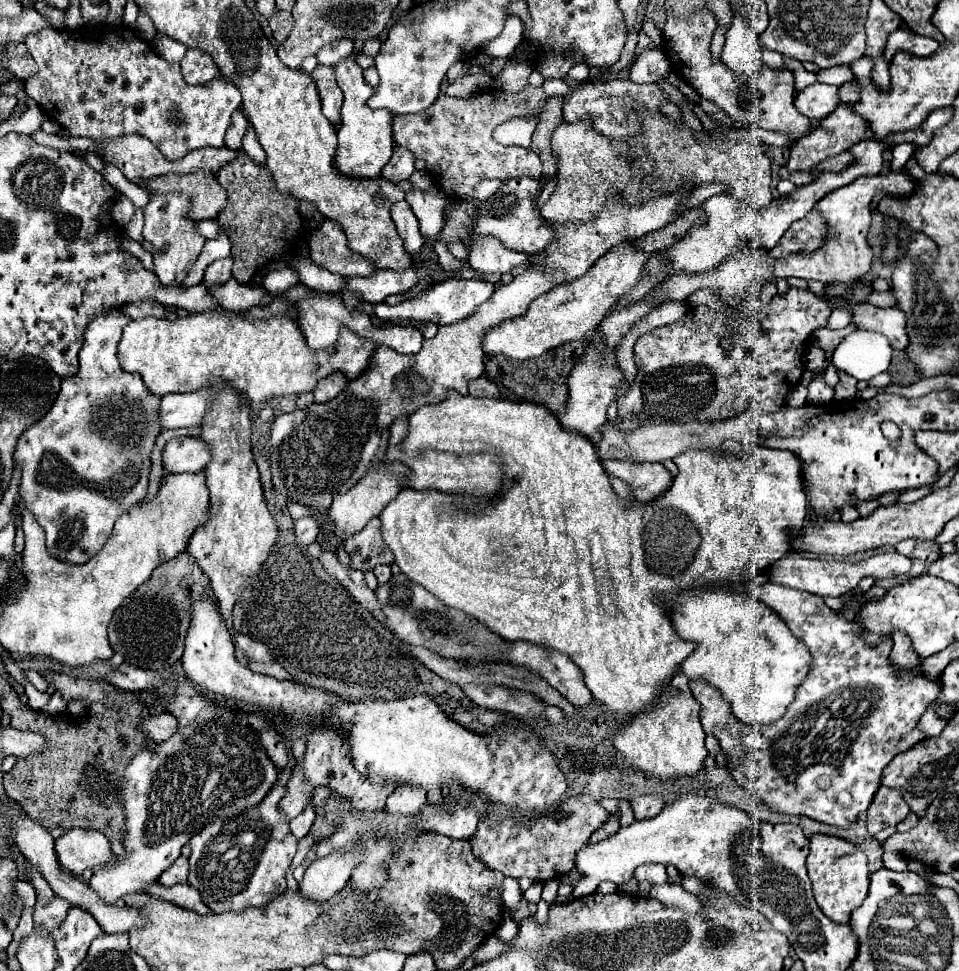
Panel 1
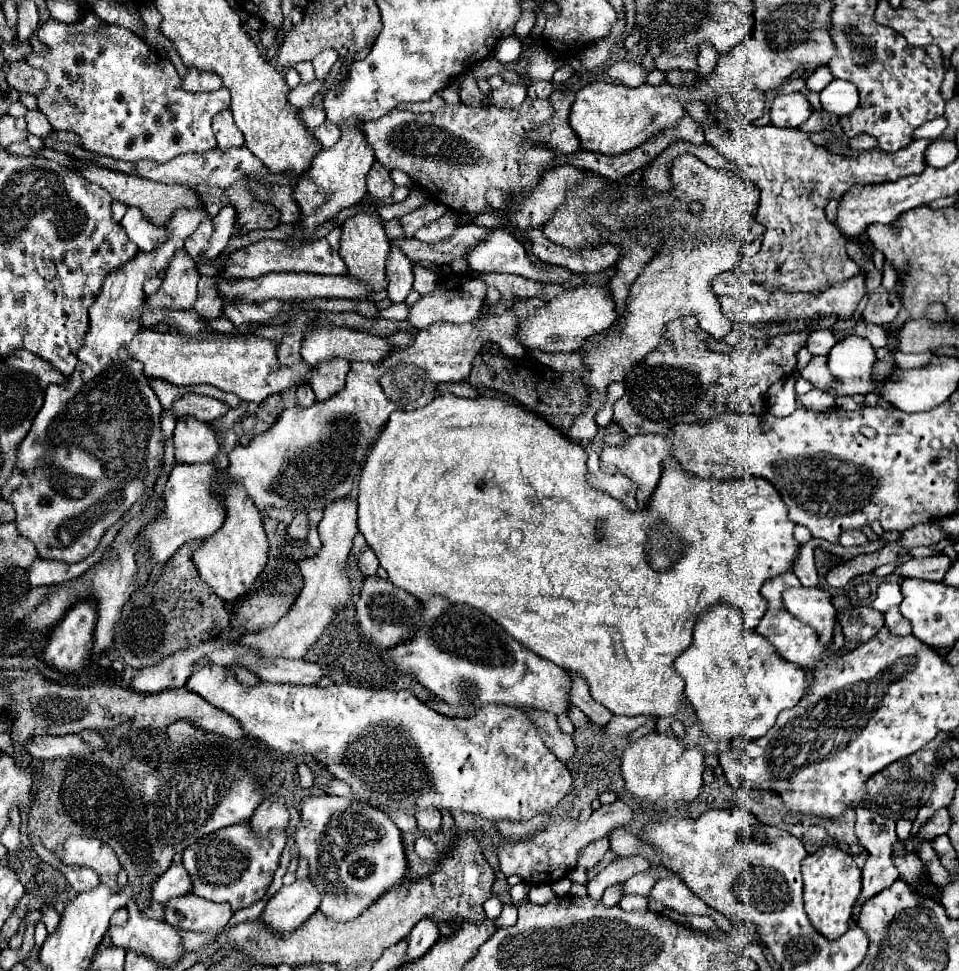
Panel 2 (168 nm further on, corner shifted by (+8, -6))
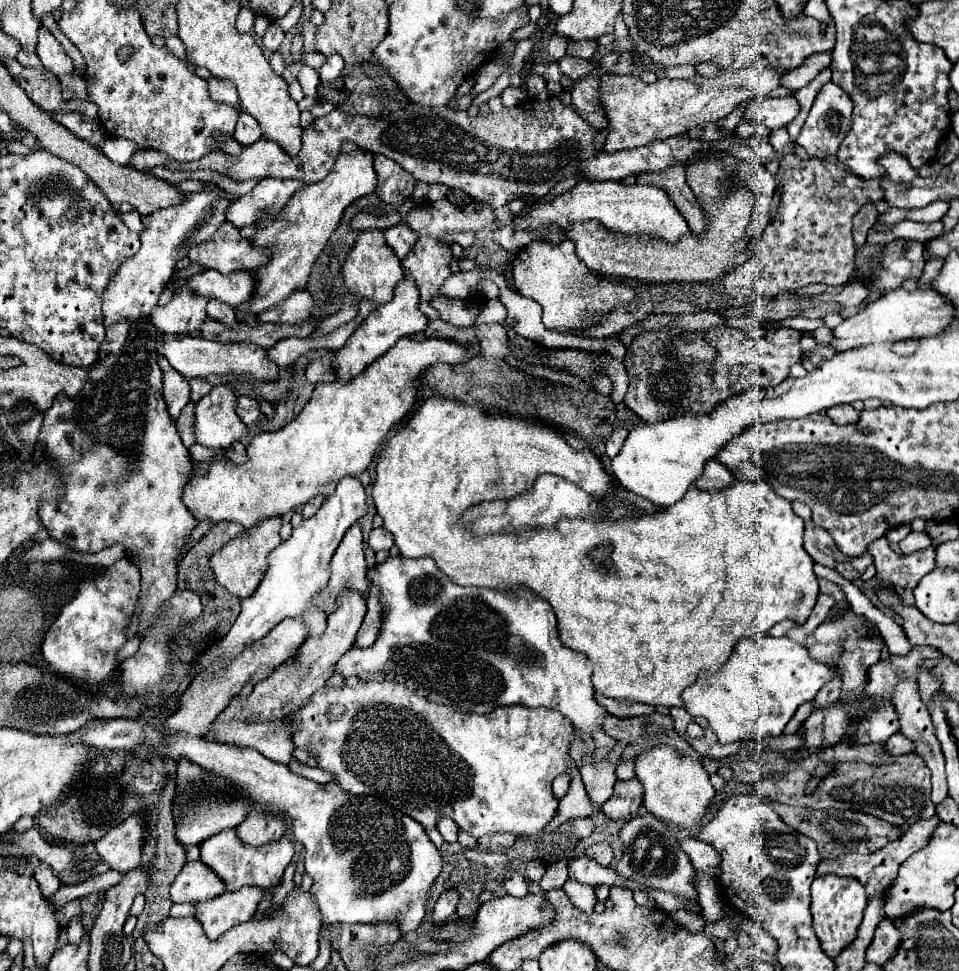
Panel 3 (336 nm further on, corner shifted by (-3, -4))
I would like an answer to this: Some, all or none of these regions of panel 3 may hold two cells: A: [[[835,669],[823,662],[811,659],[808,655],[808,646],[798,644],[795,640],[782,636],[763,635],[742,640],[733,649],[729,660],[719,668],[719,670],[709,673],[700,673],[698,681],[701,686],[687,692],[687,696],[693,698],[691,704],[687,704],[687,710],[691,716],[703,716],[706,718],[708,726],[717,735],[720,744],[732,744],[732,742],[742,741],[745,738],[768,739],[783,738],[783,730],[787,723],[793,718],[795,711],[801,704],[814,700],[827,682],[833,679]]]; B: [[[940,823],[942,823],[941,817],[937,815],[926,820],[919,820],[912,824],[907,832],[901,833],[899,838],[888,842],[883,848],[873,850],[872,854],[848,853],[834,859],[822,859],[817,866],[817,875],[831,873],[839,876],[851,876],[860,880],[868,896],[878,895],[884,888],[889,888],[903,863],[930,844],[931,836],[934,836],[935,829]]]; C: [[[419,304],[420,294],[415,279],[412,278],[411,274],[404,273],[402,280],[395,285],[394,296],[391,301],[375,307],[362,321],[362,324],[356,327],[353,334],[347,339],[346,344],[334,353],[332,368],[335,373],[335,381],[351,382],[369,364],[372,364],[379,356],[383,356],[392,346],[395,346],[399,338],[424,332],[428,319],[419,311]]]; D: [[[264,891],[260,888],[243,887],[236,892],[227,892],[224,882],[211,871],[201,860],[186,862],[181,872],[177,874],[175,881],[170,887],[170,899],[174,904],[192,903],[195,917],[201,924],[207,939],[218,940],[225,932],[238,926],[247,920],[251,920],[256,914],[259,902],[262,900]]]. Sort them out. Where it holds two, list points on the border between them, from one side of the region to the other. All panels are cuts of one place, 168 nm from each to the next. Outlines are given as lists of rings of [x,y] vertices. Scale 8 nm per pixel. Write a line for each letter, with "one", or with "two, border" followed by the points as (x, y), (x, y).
A: one
B: one
C: one
D: two, border (225, 891), (211, 899), (192, 903)

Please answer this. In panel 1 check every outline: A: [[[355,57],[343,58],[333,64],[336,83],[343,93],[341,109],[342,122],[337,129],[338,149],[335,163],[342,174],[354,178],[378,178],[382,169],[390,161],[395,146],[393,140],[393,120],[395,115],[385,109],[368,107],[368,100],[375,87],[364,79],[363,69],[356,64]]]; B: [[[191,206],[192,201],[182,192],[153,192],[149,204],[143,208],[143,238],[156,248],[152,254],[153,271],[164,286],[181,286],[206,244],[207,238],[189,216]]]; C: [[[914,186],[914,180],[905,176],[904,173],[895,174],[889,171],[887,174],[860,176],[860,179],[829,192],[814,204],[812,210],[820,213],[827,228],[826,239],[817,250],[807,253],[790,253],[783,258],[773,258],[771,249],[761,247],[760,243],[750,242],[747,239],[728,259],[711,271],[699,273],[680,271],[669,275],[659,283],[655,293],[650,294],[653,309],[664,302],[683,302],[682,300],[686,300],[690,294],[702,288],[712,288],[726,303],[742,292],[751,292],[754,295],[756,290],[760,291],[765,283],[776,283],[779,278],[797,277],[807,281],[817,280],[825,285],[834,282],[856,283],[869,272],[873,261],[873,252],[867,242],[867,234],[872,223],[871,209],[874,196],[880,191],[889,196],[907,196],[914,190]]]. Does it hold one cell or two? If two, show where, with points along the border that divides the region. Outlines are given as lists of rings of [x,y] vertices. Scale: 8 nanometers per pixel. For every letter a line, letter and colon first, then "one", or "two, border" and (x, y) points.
A: one
B: one
C: one

